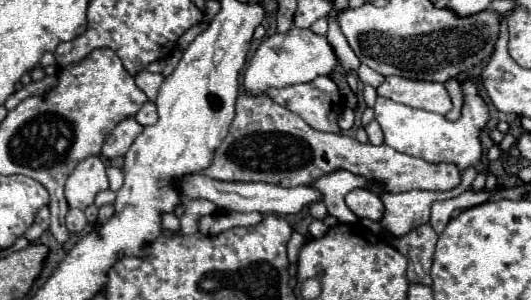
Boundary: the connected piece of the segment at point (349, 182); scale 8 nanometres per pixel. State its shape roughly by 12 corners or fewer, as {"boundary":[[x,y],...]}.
{"boundary":[[339,171],[313,183],[339,223],[359,218],[345,205],[345,195],[367,187],[363,177]]}

